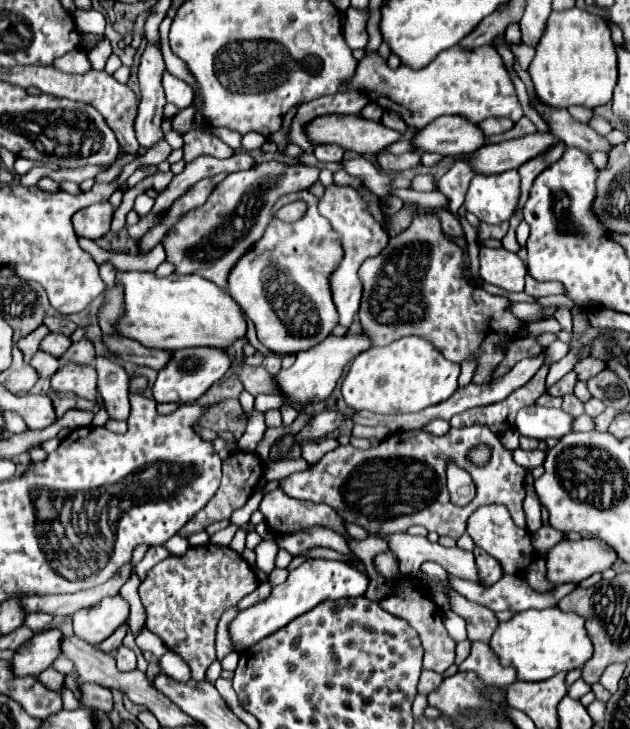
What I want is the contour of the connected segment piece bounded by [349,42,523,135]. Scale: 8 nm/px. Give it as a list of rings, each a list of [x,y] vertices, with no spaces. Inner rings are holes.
[[[382,42],[375,54],[369,54],[359,62],[355,76],[349,80],[349,86],[353,90],[367,92],[373,102],[385,108],[385,126],[402,135],[407,126],[423,128],[435,118],[449,114],[469,116],[469,120],[477,124],[479,120],[489,117],[507,117],[517,122],[523,116],[523,108],[517,100],[511,76],[493,46],[481,46],[473,52],[465,52],[459,46],[453,46],[449,50],[443,50],[431,64],[421,70],[411,70],[403,64],[397,70],[391,70],[387,62],[377,54],[381,58],[387,58],[391,54],[385,42]]]

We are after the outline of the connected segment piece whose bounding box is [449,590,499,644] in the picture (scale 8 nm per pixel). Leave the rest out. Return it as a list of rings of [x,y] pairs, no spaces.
[[[455,590],[449,596],[451,596],[453,612],[463,616],[465,622],[467,622],[469,640],[473,640],[473,642],[481,640],[481,642],[489,644],[489,640],[491,640],[491,636],[493,636],[493,632],[497,630],[497,624],[499,624],[495,612],[485,608],[485,606],[481,606],[481,604],[469,602],[461,594],[457,594]]]

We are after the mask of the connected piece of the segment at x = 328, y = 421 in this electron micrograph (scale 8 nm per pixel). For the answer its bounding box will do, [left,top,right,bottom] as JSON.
[295,412,343,442]

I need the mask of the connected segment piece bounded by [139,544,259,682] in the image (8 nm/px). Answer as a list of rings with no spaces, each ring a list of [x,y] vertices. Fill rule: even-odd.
[[[205,544],[199,548],[189,548],[183,556],[169,556],[163,562],[159,562],[141,582],[139,596],[147,612],[147,628],[153,634],[157,634],[169,650],[179,654],[189,664],[193,672],[193,680],[201,682],[205,680],[205,670],[215,660],[215,628],[221,614],[227,608],[235,606],[243,596],[251,594],[257,586],[259,586],[259,580],[255,572],[237,552],[225,546]]]

